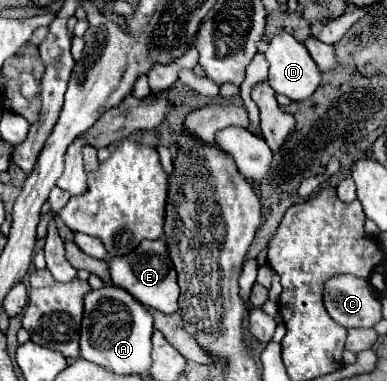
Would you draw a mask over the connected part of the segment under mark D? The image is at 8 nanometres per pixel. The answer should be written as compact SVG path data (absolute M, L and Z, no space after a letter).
M276 34L270 42L268 42L268 50L264 52L270 70L268 70L268 84L276 94L284 94L290 100L304 100L308 98L320 84L320 70L316 66L316 62L310 58L308 50L304 44L300 44L294 36L290 34Z

